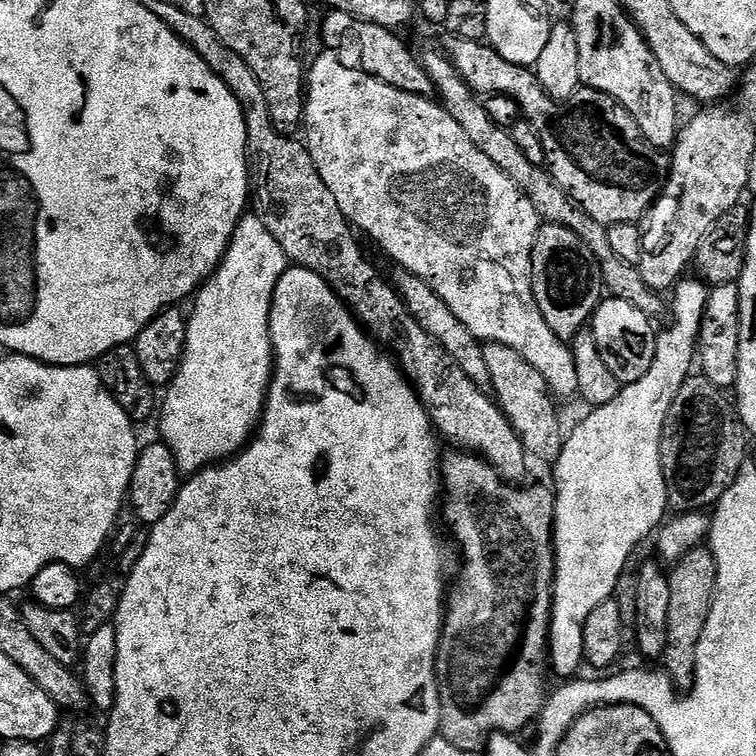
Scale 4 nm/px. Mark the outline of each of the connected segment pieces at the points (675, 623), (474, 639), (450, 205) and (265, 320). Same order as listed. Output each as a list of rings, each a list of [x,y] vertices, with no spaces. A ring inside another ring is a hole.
[[[711,547],[695,548],[681,560],[675,561],[671,565],[668,581],[670,626],[666,630],[666,650],[662,657],[662,668],[668,673],[675,688],[687,694],[692,691],[696,681],[698,642],[702,638],[702,630],[706,630],[706,618],[710,618],[712,599],[716,593],[716,563]]]
[[[452,450],[443,457],[440,466],[440,479],[442,481],[442,516],[444,512],[444,520],[448,523],[448,528],[452,531],[452,536],[456,539],[456,544],[460,547],[460,552],[464,555],[464,565],[460,568],[460,573],[456,576],[456,581],[451,581],[450,587],[446,592],[446,607],[444,609],[444,623],[440,629],[440,641],[436,647],[436,685],[438,686],[438,694],[440,695],[440,730],[439,735],[446,741],[450,742],[450,746],[458,746],[458,750],[466,750],[470,754],[476,754],[476,751],[483,749],[495,732],[505,734],[520,734],[524,727],[531,725],[533,721],[539,717],[540,712],[544,708],[546,699],[546,687],[544,683],[550,677],[550,633],[552,630],[552,585],[556,582],[556,549],[552,547],[552,527],[556,521],[556,493],[551,487],[548,488],[528,488],[529,486],[517,486],[508,483],[498,475],[491,464],[484,459],[483,456],[478,456],[463,450]]]
[[[317,55],[313,59],[317,60],[313,64],[311,61],[310,67],[307,69],[302,132],[303,135],[308,135],[306,143],[310,158],[314,158],[314,166],[318,166],[318,174],[322,174],[322,182],[326,182],[326,186],[330,186],[330,194],[334,194],[338,206],[342,206],[344,217],[353,229],[359,230],[361,233],[364,231],[393,260],[391,262],[393,265],[405,268],[410,274],[422,278],[426,282],[426,286],[430,286],[430,290],[434,290],[434,294],[438,294],[438,297],[446,302],[451,313],[455,318],[458,318],[458,321],[462,322],[462,325],[466,326],[466,329],[470,330],[470,334],[476,336],[484,344],[501,344],[510,350],[516,350],[518,354],[522,354],[522,358],[526,358],[526,362],[530,362],[530,366],[534,366],[534,370],[538,370],[538,374],[542,374],[542,378],[546,378],[548,389],[552,391],[553,397],[575,397],[579,393],[580,383],[578,382],[578,370],[574,366],[572,349],[565,341],[556,337],[554,330],[550,330],[550,326],[546,326],[546,318],[542,318],[542,310],[538,310],[538,302],[534,302],[532,251],[534,250],[534,238],[538,234],[542,221],[540,215],[534,210],[530,198],[526,198],[526,194],[522,194],[522,190],[518,186],[514,186],[514,182],[510,178],[506,178],[506,174],[502,174],[502,170],[498,166],[494,166],[494,162],[490,162],[490,158],[486,158],[486,154],[482,154],[482,150],[478,150],[478,146],[474,146],[474,142],[470,142],[470,138],[466,138],[466,130],[462,130],[462,126],[458,126],[458,122],[454,122],[450,113],[435,99],[406,94],[402,90],[374,78],[369,72],[365,72],[359,67],[353,66],[351,68],[350,65],[343,64],[336,56],[339,55]]]
[[[245,214],[236,227],[224,261],[195,293],[196,309],[187,317],[188,333],[184,357],[172,383],[162,396],[160,432],[170,446],[181,473],[195,474],[236,455],[252,439],[261,416],[268,385],[272,382],[274,353],[270,338],[270,310],[278,278],[290,266],[288,256],[278,246],[278,238],[254,214]]]

